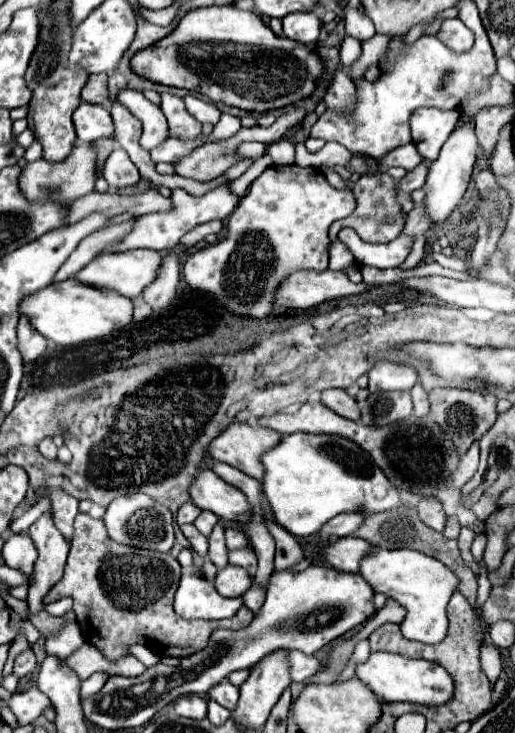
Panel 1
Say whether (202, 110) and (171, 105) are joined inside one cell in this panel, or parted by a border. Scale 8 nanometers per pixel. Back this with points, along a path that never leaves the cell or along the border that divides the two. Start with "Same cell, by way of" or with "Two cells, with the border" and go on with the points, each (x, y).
Two cells, with the border (183, 98), (188, 113), (190, 113), (190, 115), (192, 115), (194, 119), (197, 119), (200, 123), (203, 124)

